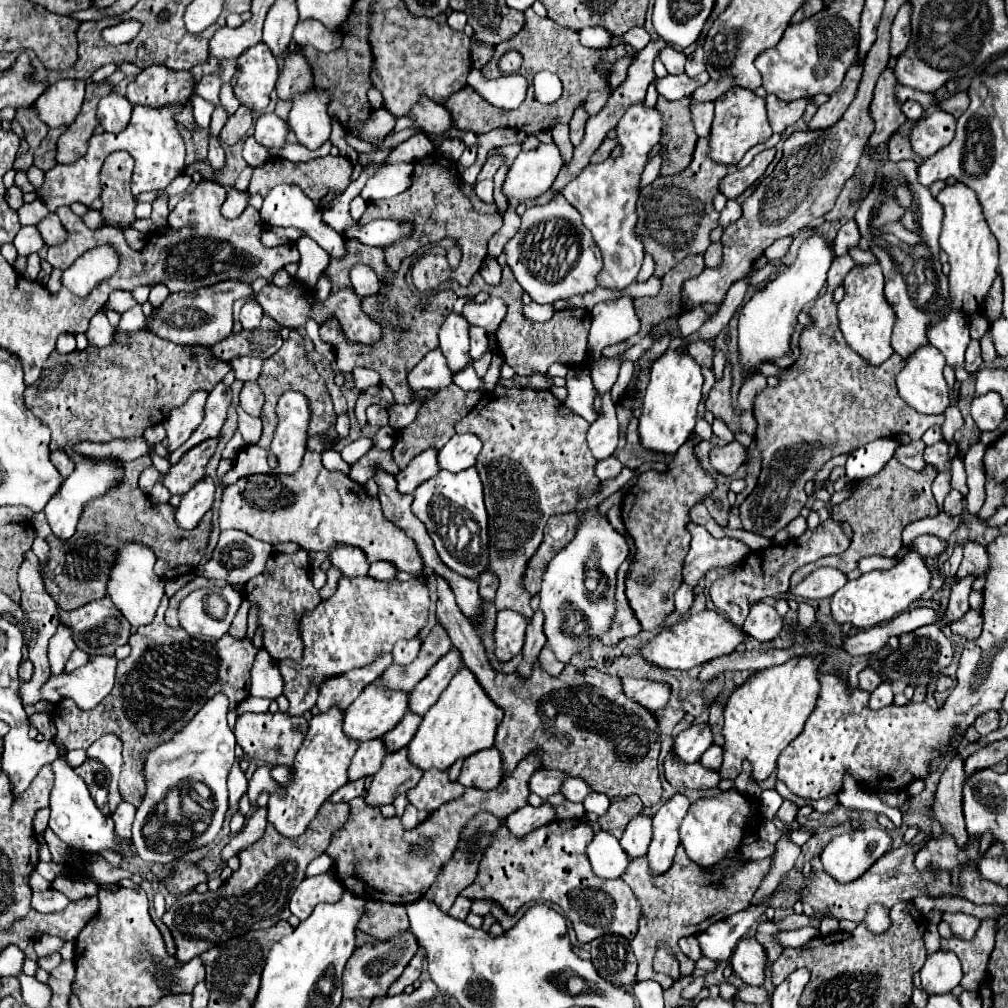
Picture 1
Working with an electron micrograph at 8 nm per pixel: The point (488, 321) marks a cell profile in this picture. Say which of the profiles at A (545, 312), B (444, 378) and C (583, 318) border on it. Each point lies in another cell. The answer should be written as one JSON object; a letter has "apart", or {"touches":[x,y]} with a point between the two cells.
{"A":"apart","B":"apart","C":{"touches":[506,307]}}

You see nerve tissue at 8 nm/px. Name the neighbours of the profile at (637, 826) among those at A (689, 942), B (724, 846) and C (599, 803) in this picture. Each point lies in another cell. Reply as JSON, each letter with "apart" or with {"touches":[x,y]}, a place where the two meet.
{"A":"apart","B":"apart","C":"apart"}

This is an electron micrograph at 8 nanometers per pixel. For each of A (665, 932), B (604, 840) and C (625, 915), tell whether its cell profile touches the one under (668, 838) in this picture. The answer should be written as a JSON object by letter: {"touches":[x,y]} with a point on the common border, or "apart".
{"A":{"touches":[666,870]},"B":"apart","C":"apart"}

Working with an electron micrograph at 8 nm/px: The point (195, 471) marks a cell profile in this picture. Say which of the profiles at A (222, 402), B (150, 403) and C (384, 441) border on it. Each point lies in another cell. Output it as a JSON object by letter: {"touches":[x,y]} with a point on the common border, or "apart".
{"A":{"touches":[193,447]},"B":"apart","C":"apart"}

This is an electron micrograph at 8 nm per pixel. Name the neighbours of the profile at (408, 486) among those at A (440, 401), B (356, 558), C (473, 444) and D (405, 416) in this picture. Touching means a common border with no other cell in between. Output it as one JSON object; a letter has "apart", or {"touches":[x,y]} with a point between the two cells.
{"A":{"touches":[418,454]},"B":"apart","C":{"touches":[437,461]},"D":"apart"}

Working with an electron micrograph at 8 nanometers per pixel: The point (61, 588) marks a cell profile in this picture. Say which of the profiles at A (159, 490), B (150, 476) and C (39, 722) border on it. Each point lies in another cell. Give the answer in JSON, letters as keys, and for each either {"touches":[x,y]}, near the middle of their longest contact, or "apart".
{"A":{"touches":[154,505]},"B":{"touches":[138,480]},"C":"apart"}

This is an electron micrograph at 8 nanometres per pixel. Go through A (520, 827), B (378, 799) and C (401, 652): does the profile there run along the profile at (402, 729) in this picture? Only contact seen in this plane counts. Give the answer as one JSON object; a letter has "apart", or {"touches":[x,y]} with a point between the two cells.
{"A":"apart","B":{"touches":[395,751]},"C":"apart"}

